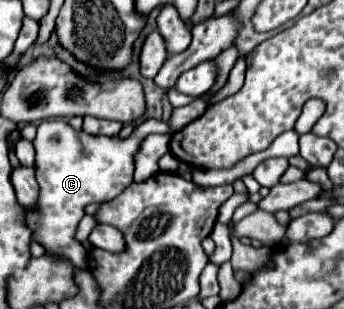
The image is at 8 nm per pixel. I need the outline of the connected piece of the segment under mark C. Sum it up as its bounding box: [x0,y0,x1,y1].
[25,119,169,269]

